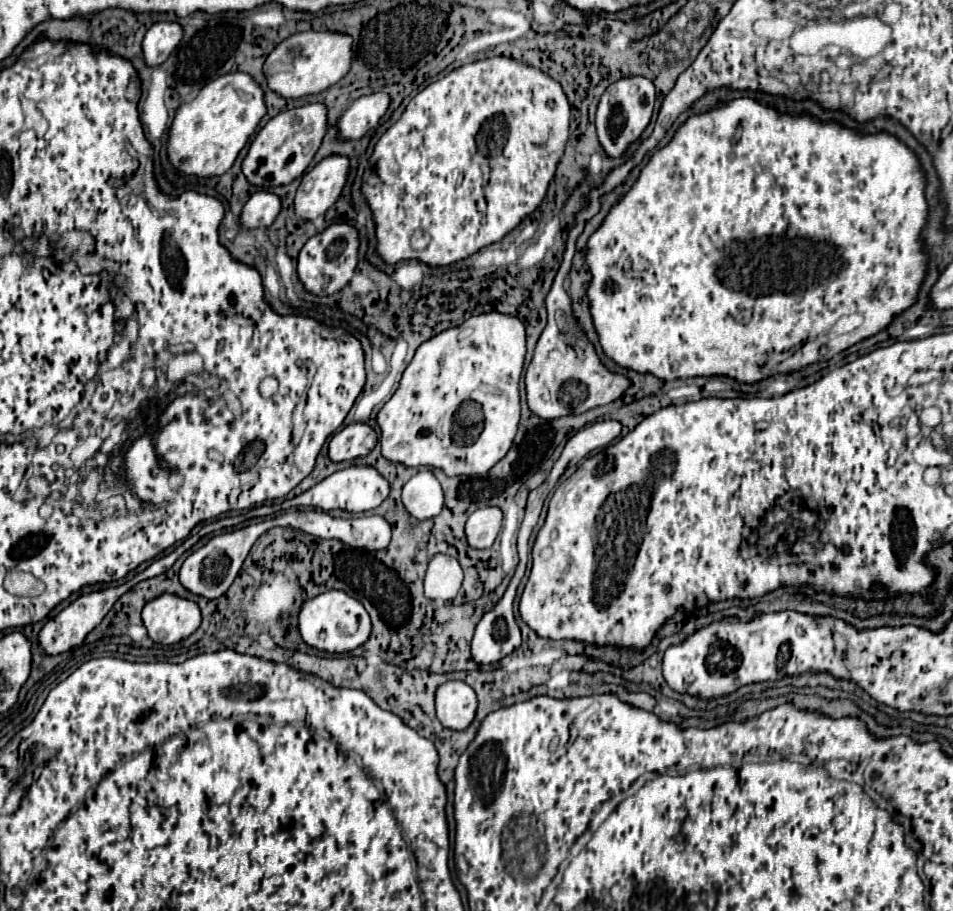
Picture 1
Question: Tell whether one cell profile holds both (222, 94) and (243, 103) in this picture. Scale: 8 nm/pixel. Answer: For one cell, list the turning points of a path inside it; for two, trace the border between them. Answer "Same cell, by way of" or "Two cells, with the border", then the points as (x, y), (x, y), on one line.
Same cell, by way of (233, 100)

